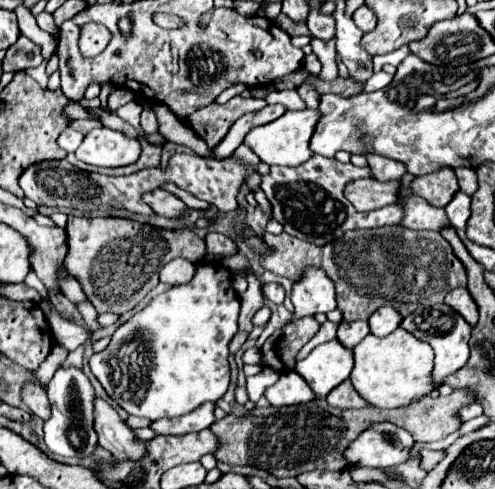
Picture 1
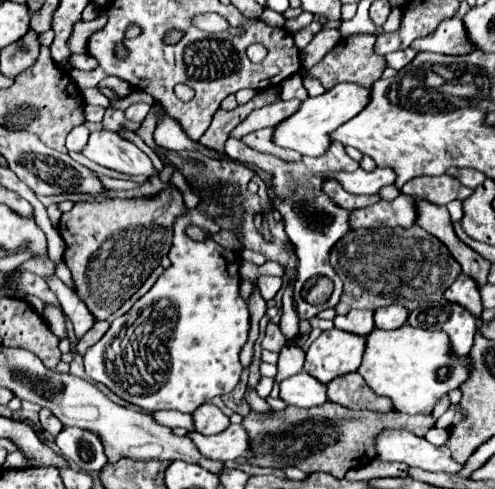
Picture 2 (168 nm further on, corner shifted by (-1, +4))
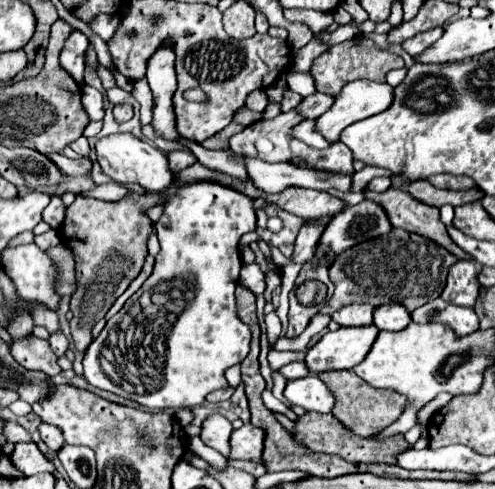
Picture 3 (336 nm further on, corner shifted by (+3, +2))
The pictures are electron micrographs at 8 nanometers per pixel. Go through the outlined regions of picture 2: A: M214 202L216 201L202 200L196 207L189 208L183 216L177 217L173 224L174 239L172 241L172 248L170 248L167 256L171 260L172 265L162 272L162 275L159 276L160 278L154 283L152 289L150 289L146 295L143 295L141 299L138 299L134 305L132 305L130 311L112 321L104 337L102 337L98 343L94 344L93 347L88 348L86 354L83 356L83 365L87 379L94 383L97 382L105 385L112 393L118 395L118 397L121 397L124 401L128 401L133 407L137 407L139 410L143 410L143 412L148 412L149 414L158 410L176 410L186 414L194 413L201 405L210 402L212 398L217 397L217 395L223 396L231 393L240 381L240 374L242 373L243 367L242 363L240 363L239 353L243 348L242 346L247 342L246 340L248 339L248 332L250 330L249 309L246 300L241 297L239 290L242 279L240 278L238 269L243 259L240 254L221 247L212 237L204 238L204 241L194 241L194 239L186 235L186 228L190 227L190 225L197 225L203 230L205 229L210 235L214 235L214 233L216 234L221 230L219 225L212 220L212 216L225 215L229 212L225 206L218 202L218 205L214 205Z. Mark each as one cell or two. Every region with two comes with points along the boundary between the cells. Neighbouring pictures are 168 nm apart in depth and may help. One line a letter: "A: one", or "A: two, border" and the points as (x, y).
A: one

